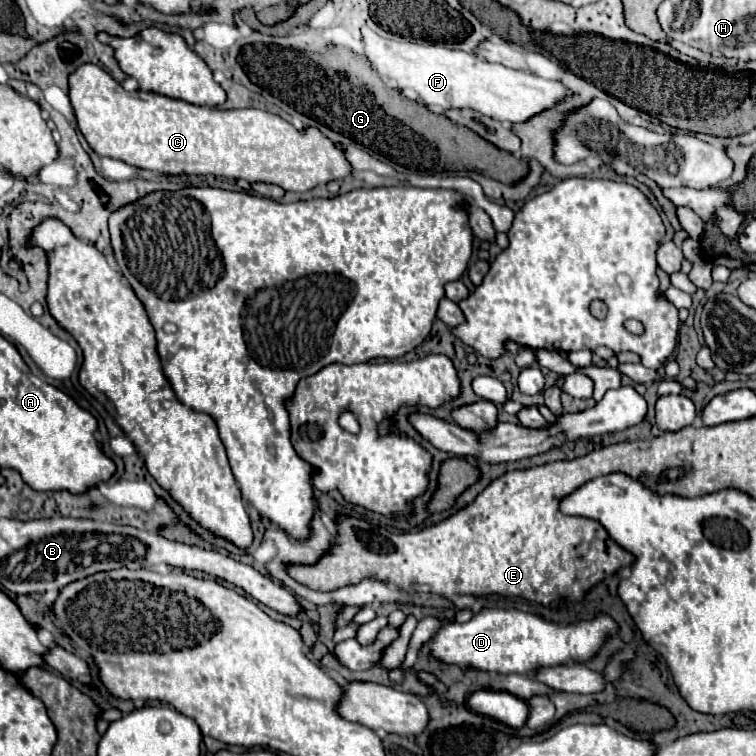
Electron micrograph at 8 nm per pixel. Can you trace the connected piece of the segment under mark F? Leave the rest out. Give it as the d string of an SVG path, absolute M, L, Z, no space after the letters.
M361 30L365 58L371 68L397 90L411 90L431 110L445 108L473 108L489 118L505 122L525 122L529 116L549 108L555 100L567 94L561 82L547 80L529 72L491 64L475 54L447 48L441 42L409 40L401 36L384 37L381 31Z

